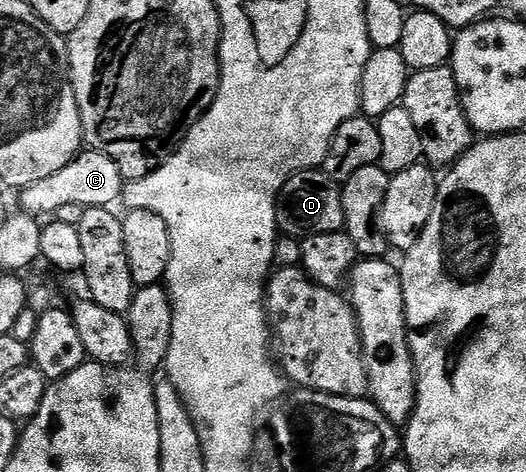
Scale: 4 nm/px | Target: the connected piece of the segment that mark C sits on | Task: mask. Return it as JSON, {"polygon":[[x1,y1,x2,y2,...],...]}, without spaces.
{"polygon":[[84,149,70,161,70,165,58,169,58,173,45,177,43,181,34,181,34,185,23,188,19,192,19,210,25,215,52,217,55,216,58,209,63,209,65,205,71,203,77,203,84,208,111,208,116,205,112,203,119,204,121,202,125,182,118,165,114,165,114,161,110,161,110,157,106,157,106,153]]}

